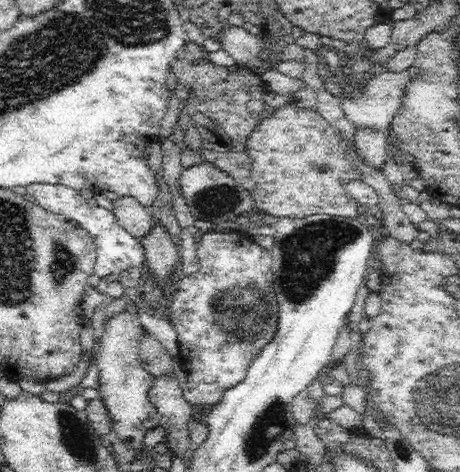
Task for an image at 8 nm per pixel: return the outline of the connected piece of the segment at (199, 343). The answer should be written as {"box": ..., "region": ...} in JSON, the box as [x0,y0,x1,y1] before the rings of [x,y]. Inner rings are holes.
{"box":[166,229,280,406],"region":[[[213,229],[207,233],[201,233],[198,242],[198,259],[200,260],[200,270],[198,270],[198,272],[193,272],[188,277],[178,276],[176,280],[178,288],[172,296],[169,296],[171,304],[166,313],[168,313],[168,318],[173,324],[174,330],[177,332],[178,342],[180,344],[178,360],[181,362],[183,370],[187,374],[187,381],[181,383],[184,398],[186,398],[190,404],[204,403],[214,406],[214,404],[218,404],[218,402],[222,400],[222,394],[224,394],[226,390],[232,388],[232,386],[236,386],[243,380],[250,364],[258,357],[262,348],[274,338],[280,311],[278,311],[278,302],[276,301],[276,294],[274,293],[273,288],[274,273],[272,273],[273,261],[271,250],[264,250],[264,248],[258,246],[258,244],[254,242],[253,237],[249,237],[240,231],[237,232],[237,230],[233,229],[231,231],[222,229],[218,229],[217,231],[216,229]]]}

